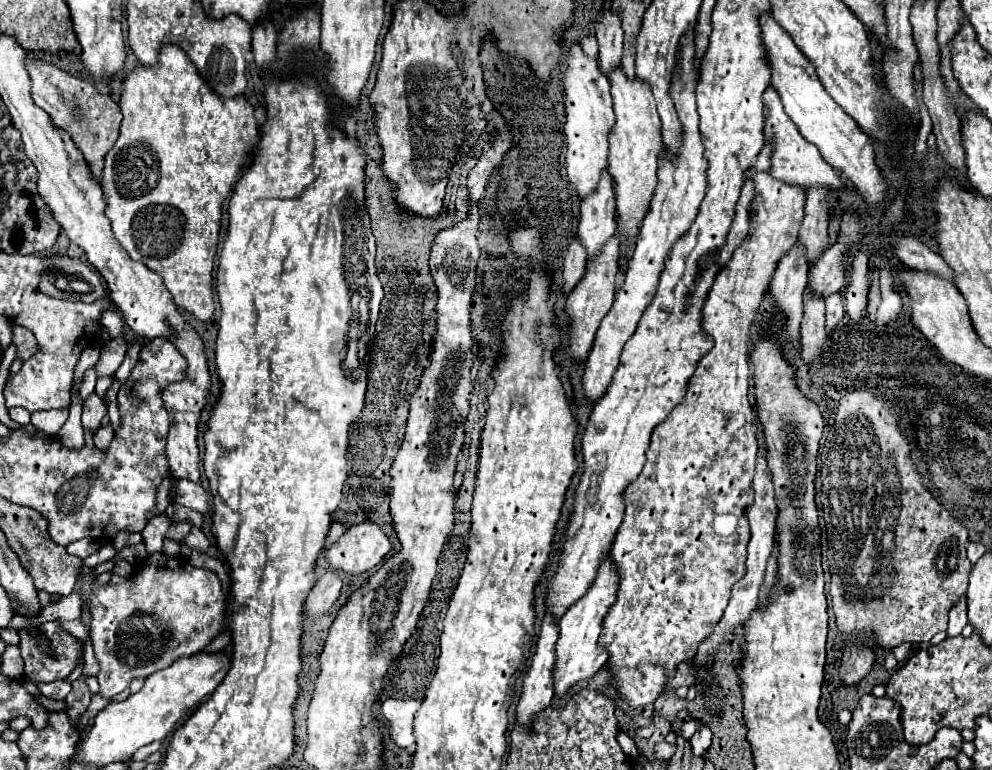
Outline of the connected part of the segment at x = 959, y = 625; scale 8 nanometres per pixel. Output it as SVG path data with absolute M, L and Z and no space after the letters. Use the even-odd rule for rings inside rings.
M959 599L959 603L955 603L955 607L949 611L947 637L961 635L965 625L967 625L967 605L965 605L965 599Z

